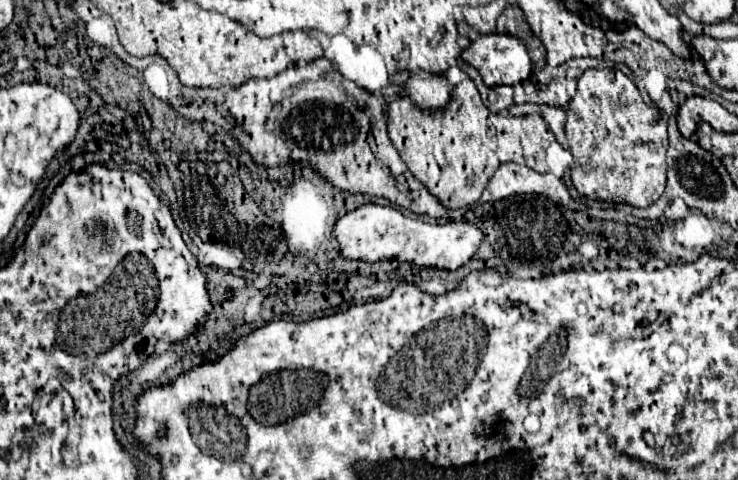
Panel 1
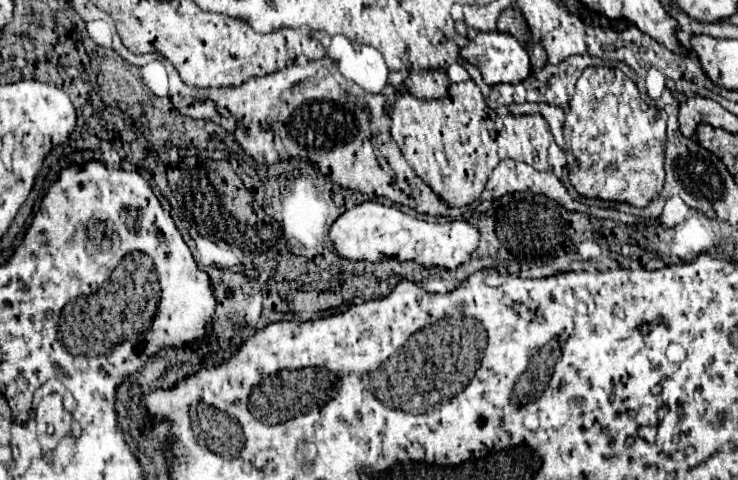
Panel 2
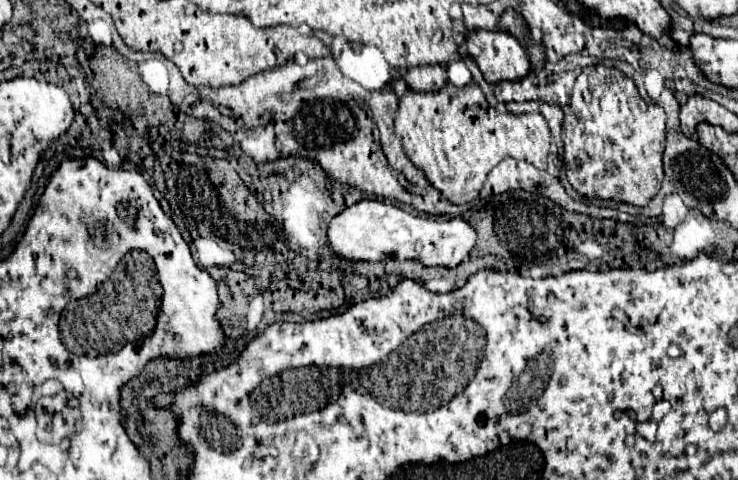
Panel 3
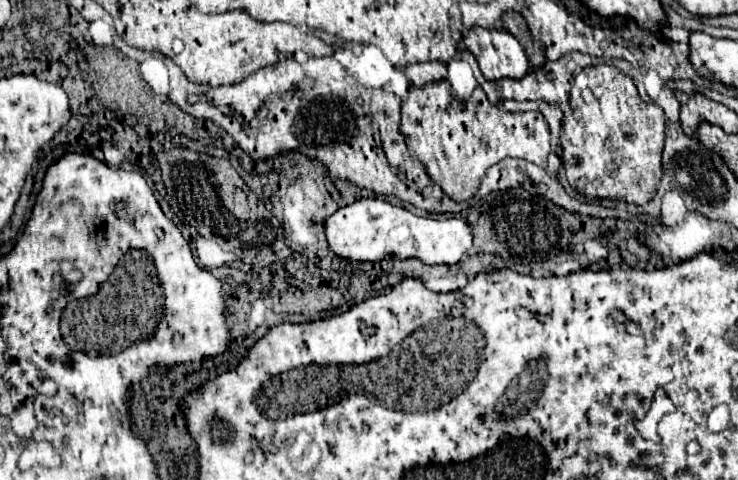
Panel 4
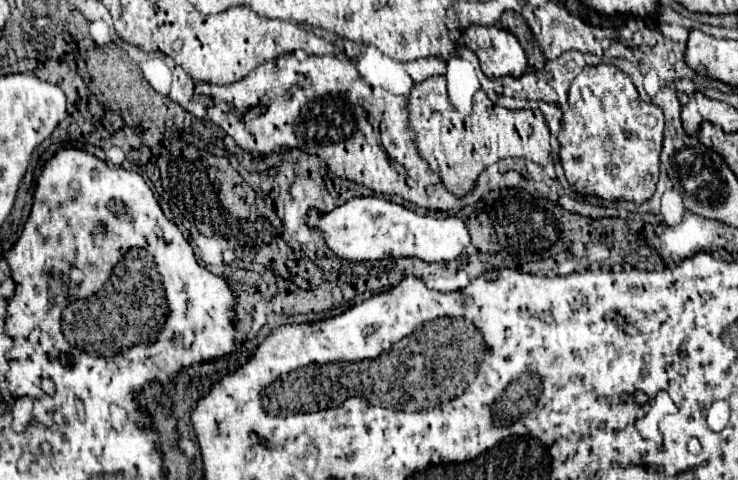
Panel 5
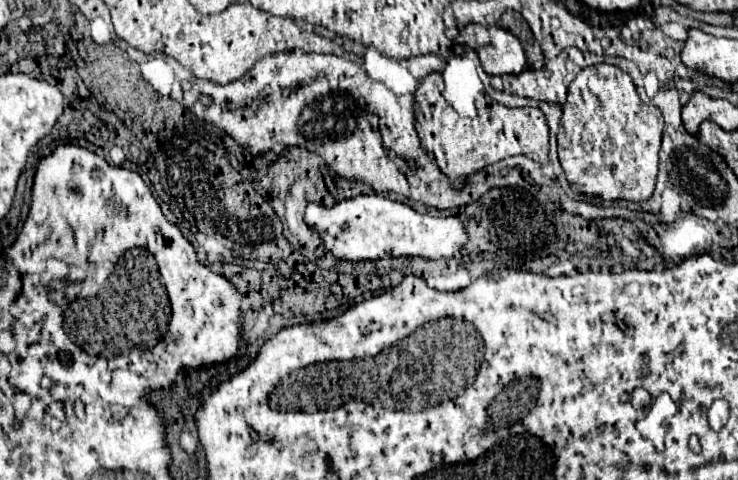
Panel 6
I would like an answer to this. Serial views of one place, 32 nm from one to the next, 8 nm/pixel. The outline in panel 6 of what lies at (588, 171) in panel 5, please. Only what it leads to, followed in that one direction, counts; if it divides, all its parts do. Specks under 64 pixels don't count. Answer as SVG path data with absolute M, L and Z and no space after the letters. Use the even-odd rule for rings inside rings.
M596 64L584 68L568 86L568 98L563 107L562 120L560 120L560 132L558 132L558 158L562 164L562 170L566 174L568 184L574 184L580 194L590 194L590 196L600 196L604 200L632 200L632 202L642 202L652 196L654 186L656 186L656 174L658 174L658 150L660 150L660 140L662 140L662 130L664 130L664 120L660 116L660 110L656 106L648 106L638 98L638 92L632 84L632 78L620 70L618 66L612 64Z

